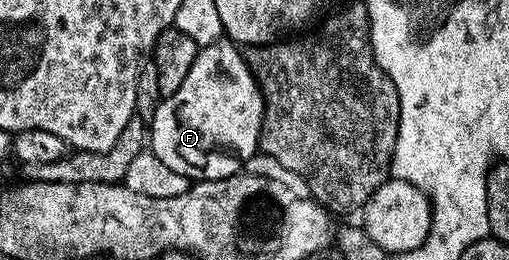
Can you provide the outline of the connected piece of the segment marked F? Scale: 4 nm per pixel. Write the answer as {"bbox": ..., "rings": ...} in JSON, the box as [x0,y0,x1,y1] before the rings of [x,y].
{"bbox":[150,40,264,182],"rings":[[[217,40],[197,49],[194,64],[190,72],[186,72],[186,80],[182,80],[182,88],[161,101],[150,120],[150,150],[167,167],[189,180],[216,182],[219,178],[241,173],[248,157],[257,153],[263,119],[264,98],[246,64],[241,47],[228,40]]]}

